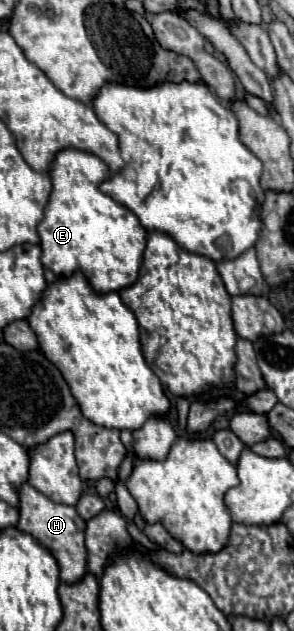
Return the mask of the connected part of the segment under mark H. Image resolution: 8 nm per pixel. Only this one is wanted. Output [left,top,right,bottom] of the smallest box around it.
[17,482,87,584]

